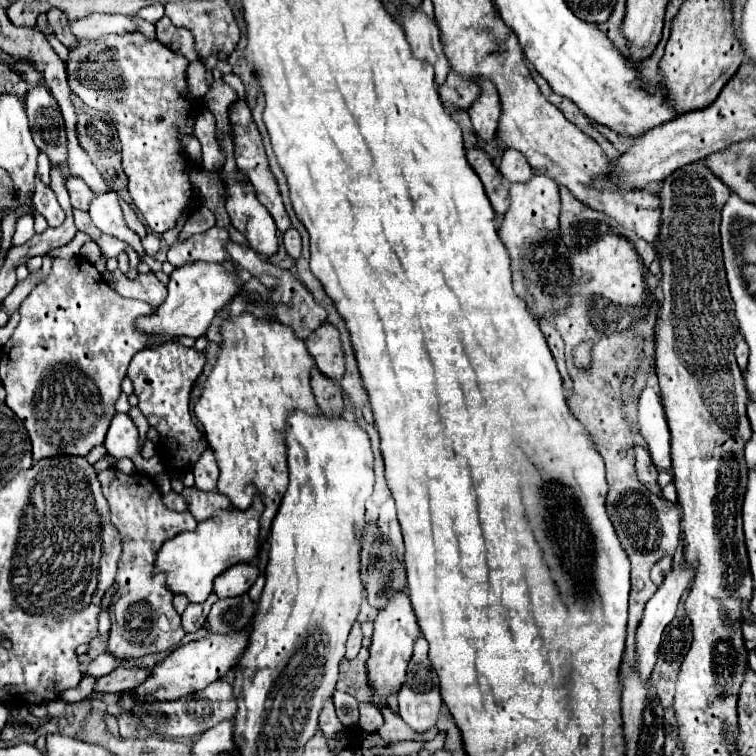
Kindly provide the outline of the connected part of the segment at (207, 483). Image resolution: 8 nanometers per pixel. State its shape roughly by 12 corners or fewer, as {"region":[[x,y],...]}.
{"region":[[211,448],[193,466],[195,488],[215,490],[219,468]]}

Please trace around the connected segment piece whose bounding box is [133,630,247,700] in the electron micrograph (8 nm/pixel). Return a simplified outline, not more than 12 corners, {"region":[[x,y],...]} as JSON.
{"region":[[245,630],[207,634],[155,664],[137,700],[177,700],[221,678]]}

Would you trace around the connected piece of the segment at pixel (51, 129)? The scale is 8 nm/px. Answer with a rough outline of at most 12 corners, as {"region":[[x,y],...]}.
{"region":[[39,84],[25,110],[35,146],[51,166],[65,166],[67,136],[61,110]]}

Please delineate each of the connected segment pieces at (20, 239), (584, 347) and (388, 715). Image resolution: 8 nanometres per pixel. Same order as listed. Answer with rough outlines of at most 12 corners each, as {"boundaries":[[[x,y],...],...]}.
{"boundaries":[[[33,218],[17,220],[13,246],[21,246],[35,234]],[[581,342],[573,350],[577,370],[591,366],[591,342]],[[389,708],[383,710],[383,726],[377,732],[389,744],[408,740],[428,742],[439,733],[433,727],[413,732]]]}

